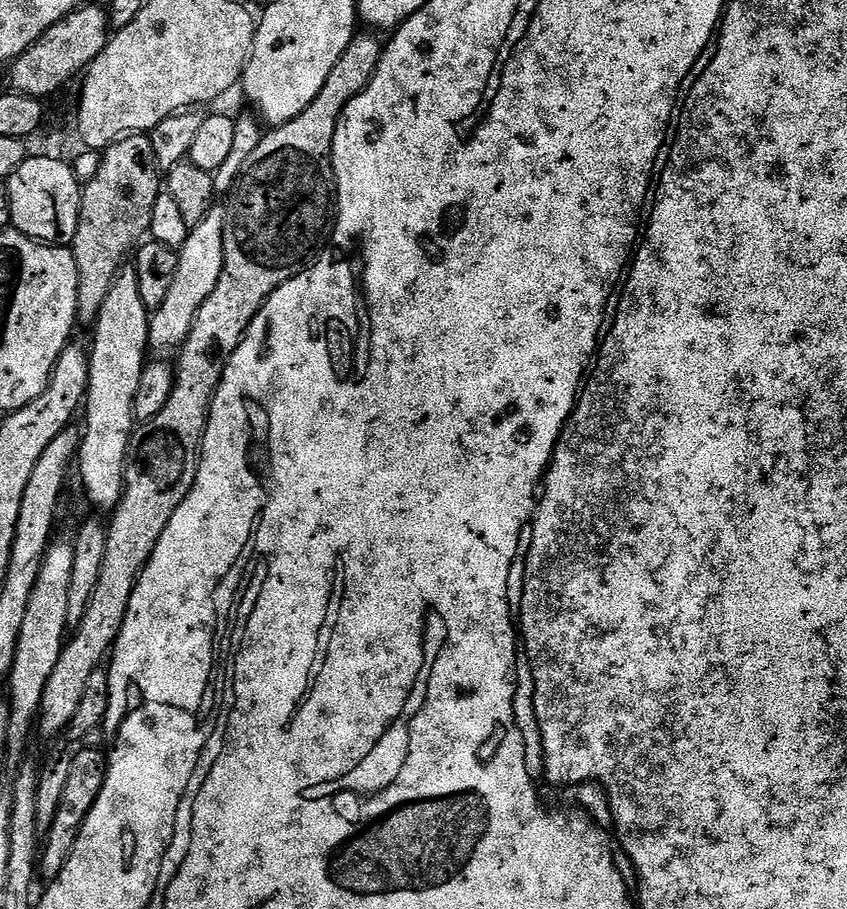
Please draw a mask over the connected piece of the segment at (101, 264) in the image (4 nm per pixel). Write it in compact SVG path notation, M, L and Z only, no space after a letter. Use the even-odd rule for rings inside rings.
M125 134L103 149L101 169L80 193L78 234L70 245L78 266L76 314L81 325L95 325L110 286L125 267L124 259L149 235L154 202L161 191L162 170L156 165L151 135Z

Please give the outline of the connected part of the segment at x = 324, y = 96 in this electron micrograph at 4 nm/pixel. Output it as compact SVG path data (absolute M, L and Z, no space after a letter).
M368 35L372 36L353 36L342 58L338 58L334 70L330 70L326 86L318 90L318 98L314 98L314 102L310 102L310 106L306 106L306 110L302 110L298 118L290 118L290 122L275 125L261 135L254 154L250 154L250 158L246 158L246 166L242 166L242 174L236 179L236 187L227 197L229 200L224 213L222 278L218 278L218 286L214 286L214 294L210 294L210 298L202 302L202 310L198 310L190 334L178 349L180 357L174 360L174 383L166 406L162 406L162 410L153 420L143 421L130 438L124 463L124 493L111 513L112 521L109 519L106 524L108 537L106 562L102 562L102 578L98 578L94 598L90 598L90 606L86 606L82 622L75 625L74 631L67 637L58 663L54 665L54 674L50 674L50 682L46 682L38 717L39 735L41 732L44 736L60 736L71 729L74 713L82 703L82 694L90 683L90 674L101 671L112 645L120 637L122 622L130 606L130 594L140 571L148 565L158 538L162 538L162 530L166 530L166 522L170 522L174 510L178 510L178 506L194 486L196 465L200 462L200 444L204 441L204 428L208 425L208 411L212 409L216 387L224 377L224 368L234 350L238 350L250 322L258 314L260 307L268 301L270 294L278 290L278 286L290 282L290 278L315 264L316 257L330 243L334 227L336 190L336 178L332 175L334 134L338 130L338 122L345 106L372 81L382 51L382 40L376 37L379 35Z

